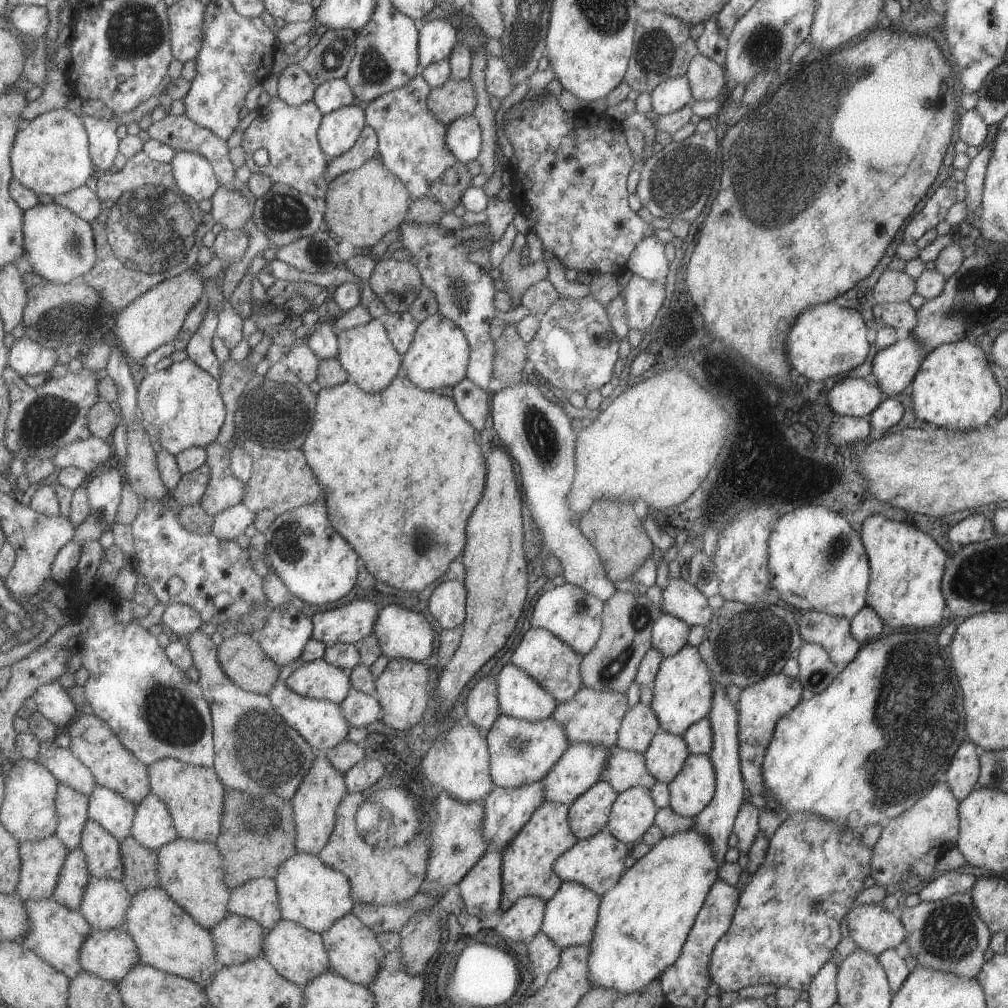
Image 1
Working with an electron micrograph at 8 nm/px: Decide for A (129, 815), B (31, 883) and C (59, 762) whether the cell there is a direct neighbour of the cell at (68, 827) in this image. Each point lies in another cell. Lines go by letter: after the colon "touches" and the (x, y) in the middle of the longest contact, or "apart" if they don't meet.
A: touches (89, 808)
B: touches (63, 842)
C: touches (74, 789)

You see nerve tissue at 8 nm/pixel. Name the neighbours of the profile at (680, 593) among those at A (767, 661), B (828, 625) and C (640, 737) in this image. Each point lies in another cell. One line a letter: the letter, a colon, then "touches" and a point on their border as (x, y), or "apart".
A: touches (709, 618)
B: apart
C: apart

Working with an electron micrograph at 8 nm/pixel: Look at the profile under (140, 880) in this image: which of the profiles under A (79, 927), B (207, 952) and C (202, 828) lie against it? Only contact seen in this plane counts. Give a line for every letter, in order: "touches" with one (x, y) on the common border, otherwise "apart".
A: apart
B: touches (147, 888)
C: apart

